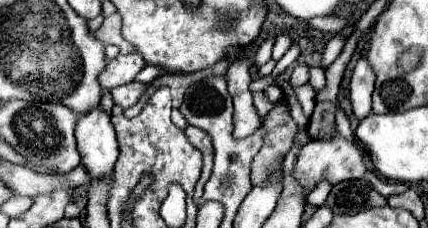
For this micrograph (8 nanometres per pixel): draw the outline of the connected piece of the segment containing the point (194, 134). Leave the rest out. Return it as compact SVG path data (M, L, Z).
M187 126L185 128L185 136L189 138L189 142L195 148L199 148L203 152L203 172L201 172L201 178L199 178L199 182L195 186L195 194L193 194L193 198L197 202L203 196L203 186L205 186L205 182L211 176L211 168L213 168L213 144L211 144L211 136L205 134L201 128L195 128L195 126Z

